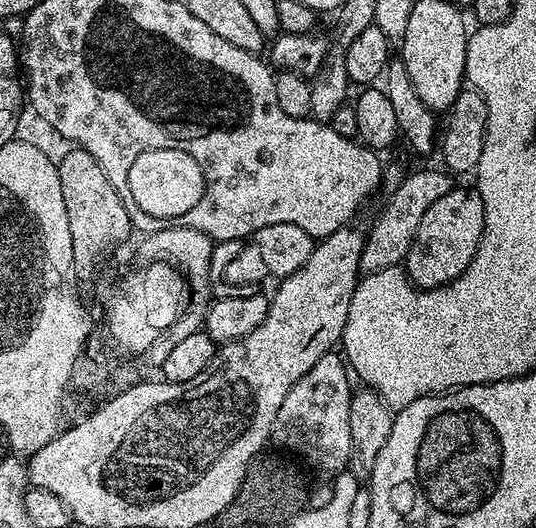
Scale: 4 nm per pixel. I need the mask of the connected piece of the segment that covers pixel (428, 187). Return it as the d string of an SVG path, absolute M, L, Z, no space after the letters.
M430 167L427 171L414 171L410 176L403 178L393 188L390 200L386 208L378 215L378 220L367 230L364 235L358 270L362 273L379 271L385 267L397 267L405 260L410 251L412 241L416 237L416 229L420 225L420 217L444 197L444 193L454 190L456 186L455 176L445 169Z

